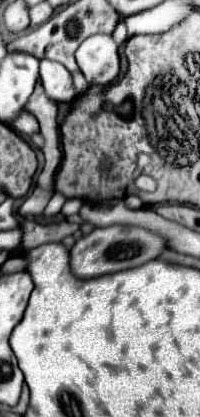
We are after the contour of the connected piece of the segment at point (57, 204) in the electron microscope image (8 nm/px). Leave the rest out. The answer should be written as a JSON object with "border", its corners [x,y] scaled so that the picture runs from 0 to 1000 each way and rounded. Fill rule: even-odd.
{"border":[[[265,463],[265,472],[245,477],[245,487],[235,487],[225,506],[215,506],[215,520],[275,520],[305,506],[315,487],[325,487],[325,472],[305,463]]]}

